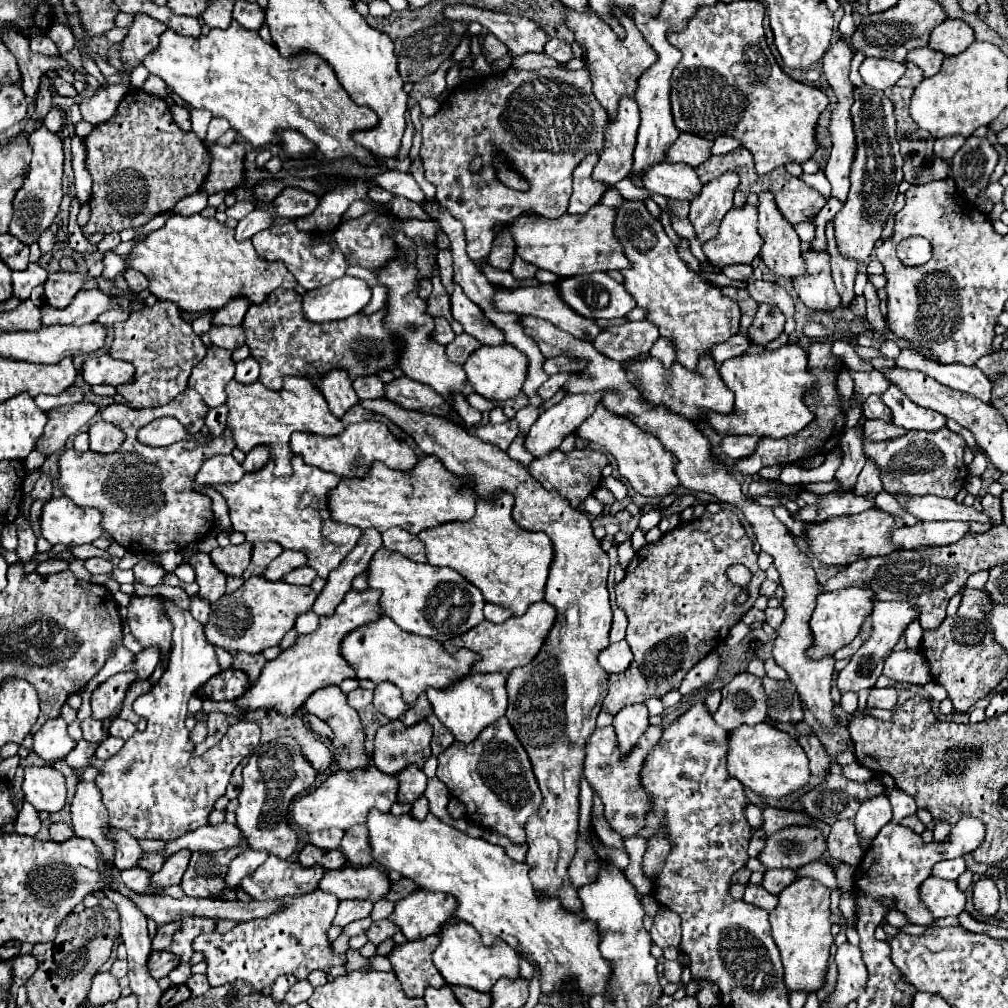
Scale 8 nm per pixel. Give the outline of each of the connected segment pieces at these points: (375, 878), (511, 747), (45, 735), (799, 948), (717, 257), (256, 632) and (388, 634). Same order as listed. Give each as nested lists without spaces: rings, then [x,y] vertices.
[[[344,867],[336,871],[326,871],[320,889],[336,895],[338,899],[368,899],[372,903],[380,901],[388,889],[388,875],[374,867]]]
[[[502,717],[496,723],[484,727],[472,743],[466,745],[466,743],[456,741],[446,751],[442,751],[438,755],[436,777],[446,783],[452,797],[456,797],[458,801],[462,801],[466,805],[466,817],[470,821],[474,821],[474,823],[478,821],[484,829],[506,835],[514,845],[524,843],[524,825],[526,825],[528,817],[534,815],[538,811],[538,807],[542,805],[542,795],[540,795],[540,789],[538,789],[538,781],[532,773],[528,753],[524,751],[522,743],[518,741],[518,737],[512,731],[506,717]]]
[[[62,717],[50,719],[34,733],[34,745],[32,751],[48,765],[54,765],[56,761],[64,759],[70,749],[74,749],[74,741],[66,733],[66,721]]]
[[[802,877],[784,887],[778,895],[778,905],[770,913],[772,937],[780,949],[784,965],[784,983],[788,991],[818,991],[824,985],[826,961],[834,937],[830,935],[830,889],[812,877]]]
[[[752,205],[734,207],[722,219],[718,235],[706,241],[702,247],[714,267],[724,267],[734,263],[750,265],[762,247],[756,207]]]
[[[250,577],[240,589],[230,595],[222,595],[222,599],[212,603],[204,635],[208,643],[230,653],[260,653],[266,647],[278,645],[284,633],[294,627],[296,617],[304,611],[310,611],[314,601],[316,593],[310,587],[288,585],[286,581],[266,581],[264,577]]]
[[[378,617],[356,631],[350,631],[342,643],[340,653],[356,671],[358,679],[372,679],[374,683],[390,681],[402,689],[402,699],[414,703],[416,697],[426,691],[426,687],[446,687],[450,681],[470,675],[472,663],[478,661],[478,655],[470,649],[460,649],[460,661],[444,651],[442,643],[430,637],[420,637],[414,633],[402,631],[390,617]]]

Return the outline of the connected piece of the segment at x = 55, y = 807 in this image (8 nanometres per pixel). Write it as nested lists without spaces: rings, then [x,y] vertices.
[[[26,767],[22,791],[38,811],[60,811],[66,801],[64,775],[54,767]]]

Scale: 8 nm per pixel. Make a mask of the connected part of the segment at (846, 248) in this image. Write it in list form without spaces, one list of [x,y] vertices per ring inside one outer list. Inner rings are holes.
[[[864,85],[854,91],[854,99],[852,119],[858,139],[858,155],[850,171],[850,193],[844,207],[834,217],[834,227],[840,255],[854,261],[868,261],[896,201],[898,183],[902,181],[902,157],[896,141],[892,103],[884,91]]]

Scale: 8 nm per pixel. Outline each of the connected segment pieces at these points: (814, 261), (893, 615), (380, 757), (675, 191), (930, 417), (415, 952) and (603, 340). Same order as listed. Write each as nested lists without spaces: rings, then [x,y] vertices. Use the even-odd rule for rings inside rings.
[[[810,249],[802,257],[806,259],[806,275],[802,275],[802,279],[794,279],[794,291],[806,307],[816,311],[834,311],[840,305],[840,299],[830,279],[830,253]]]
[[[876,601],[874,603],[874,611],[872,611],[872,637],[868,641],[864,641],[864,645],[852,655],[852,659],[848,661],[848,665],[838,673],[838,679],[836,679],[836,687],[840,693],[846,693],[846,691],[860,691],[860,689],[866,689],[866,687],[874,687],[874,683],[878,681],[878,677],[882,675],[882,667],[884,667],[884,661],[886,657],[890,655],[892,647],[896,645],[898,637],[904,633],[906,625],[918,617],[920,611],[918,607],[910,605],[910,603],[898,603],[898,601]]]
[[[390,721],[376,733],[372,753],[374,765],[386,775],[394,775],[394,771],[400,771],[406,765],[422,767],[430,757],[430,739],[432,727],[426,721],[412,727],[406,727],[400,721]]]
[[[668,161],[650,165],[646,171],[642,171],[642,183],[650,193],[688,201],[692,201],[702,189],[702,183],[690,165]]]
[[[890,385],[888,391],[882,395],[884,405],[892,411],[892,423],[900,425],[904,429],[924,429],[924,431],[934,431],[944,427],[946,417],[932,411],[932,409],[924,409],[918,407],[916,403],[912,403],[910,399],[906,399],[906,395],[902,395],[902,391],[898,391],[898,387]]]
[[[428,935],[426,939],[406,941],[396,945],[388,955],[394,975],[408,997],[422,997],[426,987],[442,987],[444,979],[430,959],[430,951],[438,945],[438,935]]]
[[[643,320],[640,323],[622,323],[616,327],[606,327],[602,333],[596,335],[592,345],[602,355],[624,363],[626,359],[648,353],[658,337],[658,329]]]

